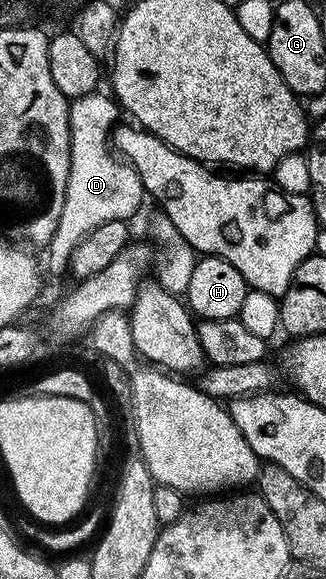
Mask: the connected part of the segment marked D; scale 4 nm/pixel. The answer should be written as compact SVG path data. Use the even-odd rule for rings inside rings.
M97 91L85 97L77 97L69 104L70 175L66 183L66 199L62 203L62 219L58 219L58 227L46 246L48 265L56 273L61 272L63 274L65 272L68 256L72 253L73 246L84 238L87 233L111 221L132 219L132 216L139 211L140 204L146 201L144 185L135 169L128 164L127 160L121 159L110 148L112 130L118 121L116 113L118 114L117 102L104 91Z

